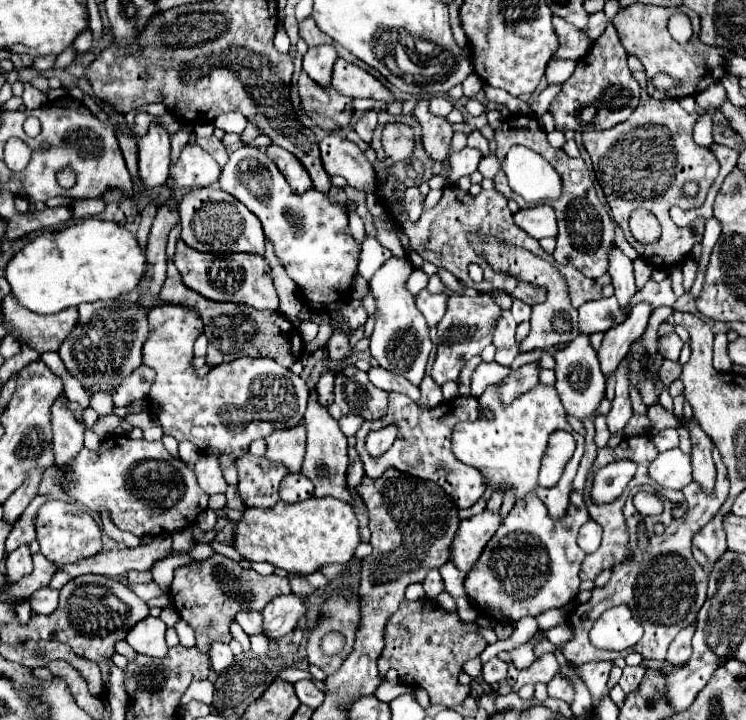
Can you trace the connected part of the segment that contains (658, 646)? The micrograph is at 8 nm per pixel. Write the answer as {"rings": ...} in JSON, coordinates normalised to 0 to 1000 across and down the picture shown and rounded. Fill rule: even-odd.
{"rings":[[[956,618],[954,636],[961,653],[961,671],[958,671],[958,688],[945,688],[942,679],[932,671],[921,674],[916,679],[916,688],[924,699],[921,713],[902,724],[902,729],[897,729],[891,735],[891,740],[886,743],[873,743],[873,757],[867,765],[859,765],[851,760],[851,746],[843,749],[843,763],[846,763],[846,774],[827,782],[822,788],[822,799],[819,807],[811,815],[800,815],[795,818],[795,829],[784,838],[771,843],[771,849],[765,849],[763,854],[763,865],[771,874],[771,885],[757,893],[755,910],[763,921],[776,924],[776,921],[787,921],[787,918],[811,918],[811,915],[838,914],[843,907],[859,907],[865,915],[891,915],[894,899],[897,893],[905,888],[905,882],[926,868],[937,851],[937,843],[945,835],[945,824],[948,824],[948,793],[932,779],[932,774],[926,771],[926,749],[929,743],[945,732],[958,713],[966,707],[969,696],[975,693],[977,685],[977,665],[975,665],[975,649],[966,640],[966,632],[961,626],[961,621]],[[830,838],[840,838],[851,854],[851,860],[862,868],[865,879],[862,888],[851,896],[851,899],[840,900],[835,904],[806,904],[798,901],[790,893],[790,874],[792,868],[800,863],[800,857],[816,846],[824,843]]]}

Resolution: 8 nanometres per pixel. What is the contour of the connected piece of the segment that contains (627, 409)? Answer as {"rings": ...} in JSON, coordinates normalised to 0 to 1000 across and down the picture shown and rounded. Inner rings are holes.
{"rings":[[[843,493],[838,496],[838,504],[832,504],[824,515],[827,521],[827,538],[824,538],[824,554],[819,560],[819,571],[814,574],[814,593],[819,601],[835,599],[840,585],[846,582],[846,557],[843,557]]]}

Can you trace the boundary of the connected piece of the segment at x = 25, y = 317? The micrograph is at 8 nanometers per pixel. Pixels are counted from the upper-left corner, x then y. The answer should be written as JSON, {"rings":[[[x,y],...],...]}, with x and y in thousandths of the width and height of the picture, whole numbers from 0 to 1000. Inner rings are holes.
{"rings":[[[7,410],[1,435],[7,463],[20,468],[25,476],[36,476],[52,490],[76,488],[79,476],[92,465],[95,454],[101,454],[101,443],[106,440],[103,426],[92,426],[90,432],[79,432],[74,438],[52,438],[20,421],[17,410]]]}

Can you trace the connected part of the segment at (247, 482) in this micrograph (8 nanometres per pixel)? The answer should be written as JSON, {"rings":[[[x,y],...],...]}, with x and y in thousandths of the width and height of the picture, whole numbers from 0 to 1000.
{"rings":[[[326,632],[318,638],[320,685],[331,704],[366,704],[374,696],[374,671],[385,660],[382,649],[369,649],[353,635]]]}

